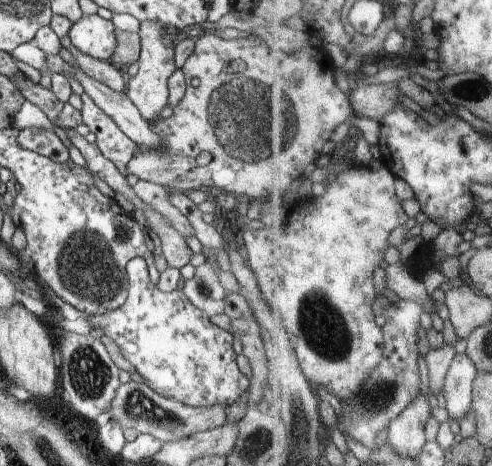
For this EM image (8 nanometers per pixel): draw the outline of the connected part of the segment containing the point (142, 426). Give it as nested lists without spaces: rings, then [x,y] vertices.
[[[141,380],[129,381],[117,388],[117,396],[109,408],[110,420],[115,420],[123,430],[136,430],[138,434],[151,434],[161,442],[177,441],[200,431],[225,424],[226,406],[189,406],[159,394]]]

